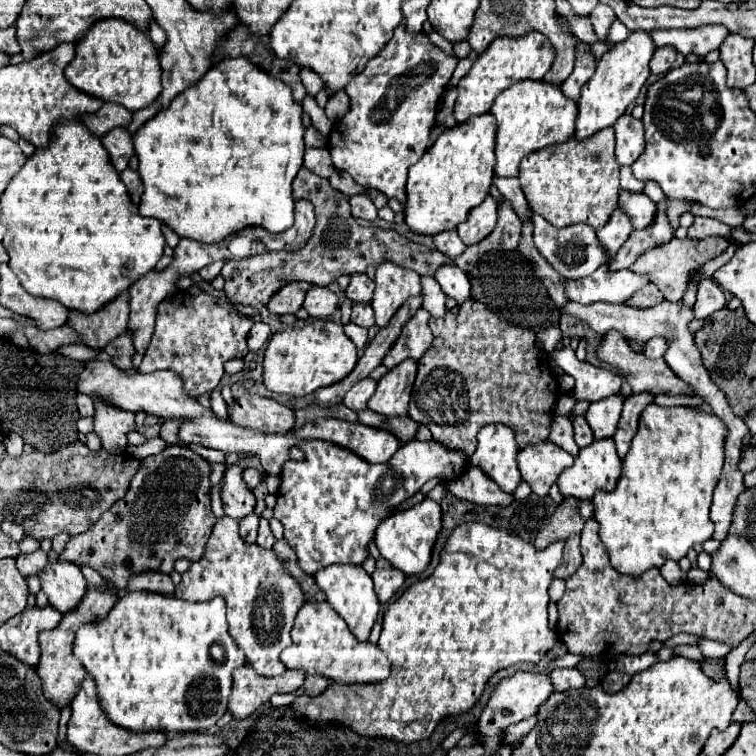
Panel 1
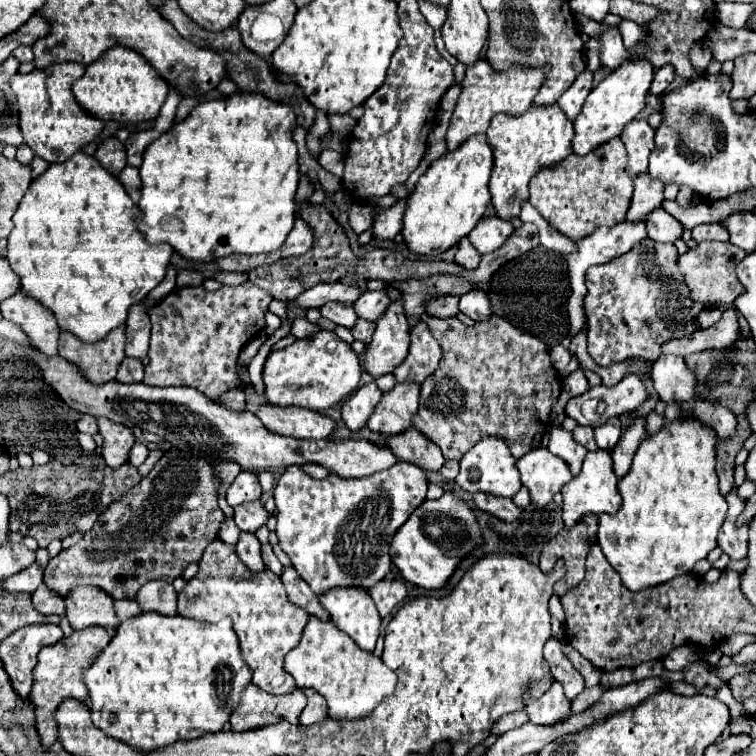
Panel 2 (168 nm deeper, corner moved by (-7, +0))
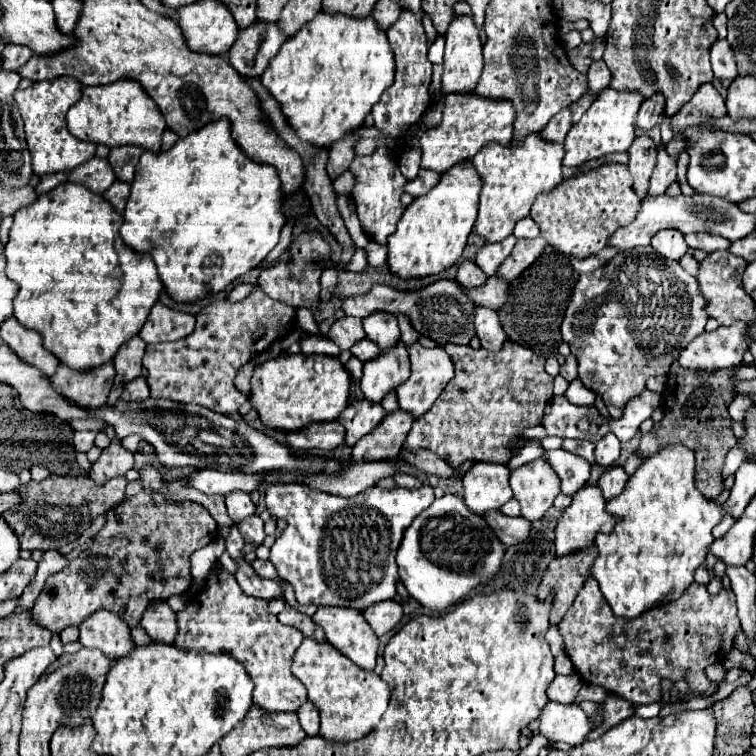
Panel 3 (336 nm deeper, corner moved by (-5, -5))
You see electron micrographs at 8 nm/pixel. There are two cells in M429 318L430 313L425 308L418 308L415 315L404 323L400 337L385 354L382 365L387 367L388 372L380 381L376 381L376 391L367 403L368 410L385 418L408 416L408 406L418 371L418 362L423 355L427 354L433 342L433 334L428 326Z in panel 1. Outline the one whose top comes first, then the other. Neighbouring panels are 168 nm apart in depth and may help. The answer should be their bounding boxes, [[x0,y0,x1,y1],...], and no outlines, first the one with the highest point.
[[382,308,433,370],[367,360,418,418]]

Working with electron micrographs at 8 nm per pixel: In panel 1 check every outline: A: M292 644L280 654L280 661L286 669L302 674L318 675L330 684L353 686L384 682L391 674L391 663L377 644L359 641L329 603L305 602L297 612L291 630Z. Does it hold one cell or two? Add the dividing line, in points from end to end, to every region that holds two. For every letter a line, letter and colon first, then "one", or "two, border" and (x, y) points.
A: one

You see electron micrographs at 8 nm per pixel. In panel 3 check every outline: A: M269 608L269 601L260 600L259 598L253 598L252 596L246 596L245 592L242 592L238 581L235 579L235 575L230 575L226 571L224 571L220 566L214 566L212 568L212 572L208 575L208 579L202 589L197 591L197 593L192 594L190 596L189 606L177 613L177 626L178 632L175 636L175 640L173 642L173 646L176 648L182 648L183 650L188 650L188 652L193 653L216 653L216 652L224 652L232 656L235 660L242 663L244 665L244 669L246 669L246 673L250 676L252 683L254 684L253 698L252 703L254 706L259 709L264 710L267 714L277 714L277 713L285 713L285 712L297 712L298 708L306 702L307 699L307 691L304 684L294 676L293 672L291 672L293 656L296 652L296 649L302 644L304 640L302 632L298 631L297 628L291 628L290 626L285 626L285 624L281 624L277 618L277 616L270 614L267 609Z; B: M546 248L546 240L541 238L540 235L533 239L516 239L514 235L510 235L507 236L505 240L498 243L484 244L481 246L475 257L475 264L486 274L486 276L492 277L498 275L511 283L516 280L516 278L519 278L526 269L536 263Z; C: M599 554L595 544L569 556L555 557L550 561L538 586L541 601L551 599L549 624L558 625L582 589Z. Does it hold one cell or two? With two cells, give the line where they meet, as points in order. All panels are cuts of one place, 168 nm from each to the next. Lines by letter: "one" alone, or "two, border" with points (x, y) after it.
A: one
B: two, border (517, 239), (512, 251), (496, 270), (497, 274)
C: one

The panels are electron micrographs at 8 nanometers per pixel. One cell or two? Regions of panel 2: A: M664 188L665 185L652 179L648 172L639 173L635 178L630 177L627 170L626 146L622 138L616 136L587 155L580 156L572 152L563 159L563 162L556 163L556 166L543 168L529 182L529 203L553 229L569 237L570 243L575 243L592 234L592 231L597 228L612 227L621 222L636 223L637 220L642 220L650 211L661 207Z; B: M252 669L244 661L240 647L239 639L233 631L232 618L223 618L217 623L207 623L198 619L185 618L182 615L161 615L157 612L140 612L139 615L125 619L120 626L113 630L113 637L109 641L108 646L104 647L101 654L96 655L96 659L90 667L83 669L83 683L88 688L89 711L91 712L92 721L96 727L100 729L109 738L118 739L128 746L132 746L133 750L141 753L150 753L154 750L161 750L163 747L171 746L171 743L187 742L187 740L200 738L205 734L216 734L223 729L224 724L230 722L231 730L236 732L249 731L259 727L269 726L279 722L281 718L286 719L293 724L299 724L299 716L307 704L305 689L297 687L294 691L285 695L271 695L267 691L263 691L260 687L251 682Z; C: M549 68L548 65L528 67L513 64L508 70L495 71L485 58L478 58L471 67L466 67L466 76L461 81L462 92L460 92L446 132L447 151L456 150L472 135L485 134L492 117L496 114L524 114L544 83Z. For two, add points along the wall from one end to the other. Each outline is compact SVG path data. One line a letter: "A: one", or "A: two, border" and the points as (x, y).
A: two, border (633, 178), (632, 194), (624, 216), (625, 221)
B: two, border (250, 682), (243, 688), (238, 704), (228, 717), (229, 720)
C: one

